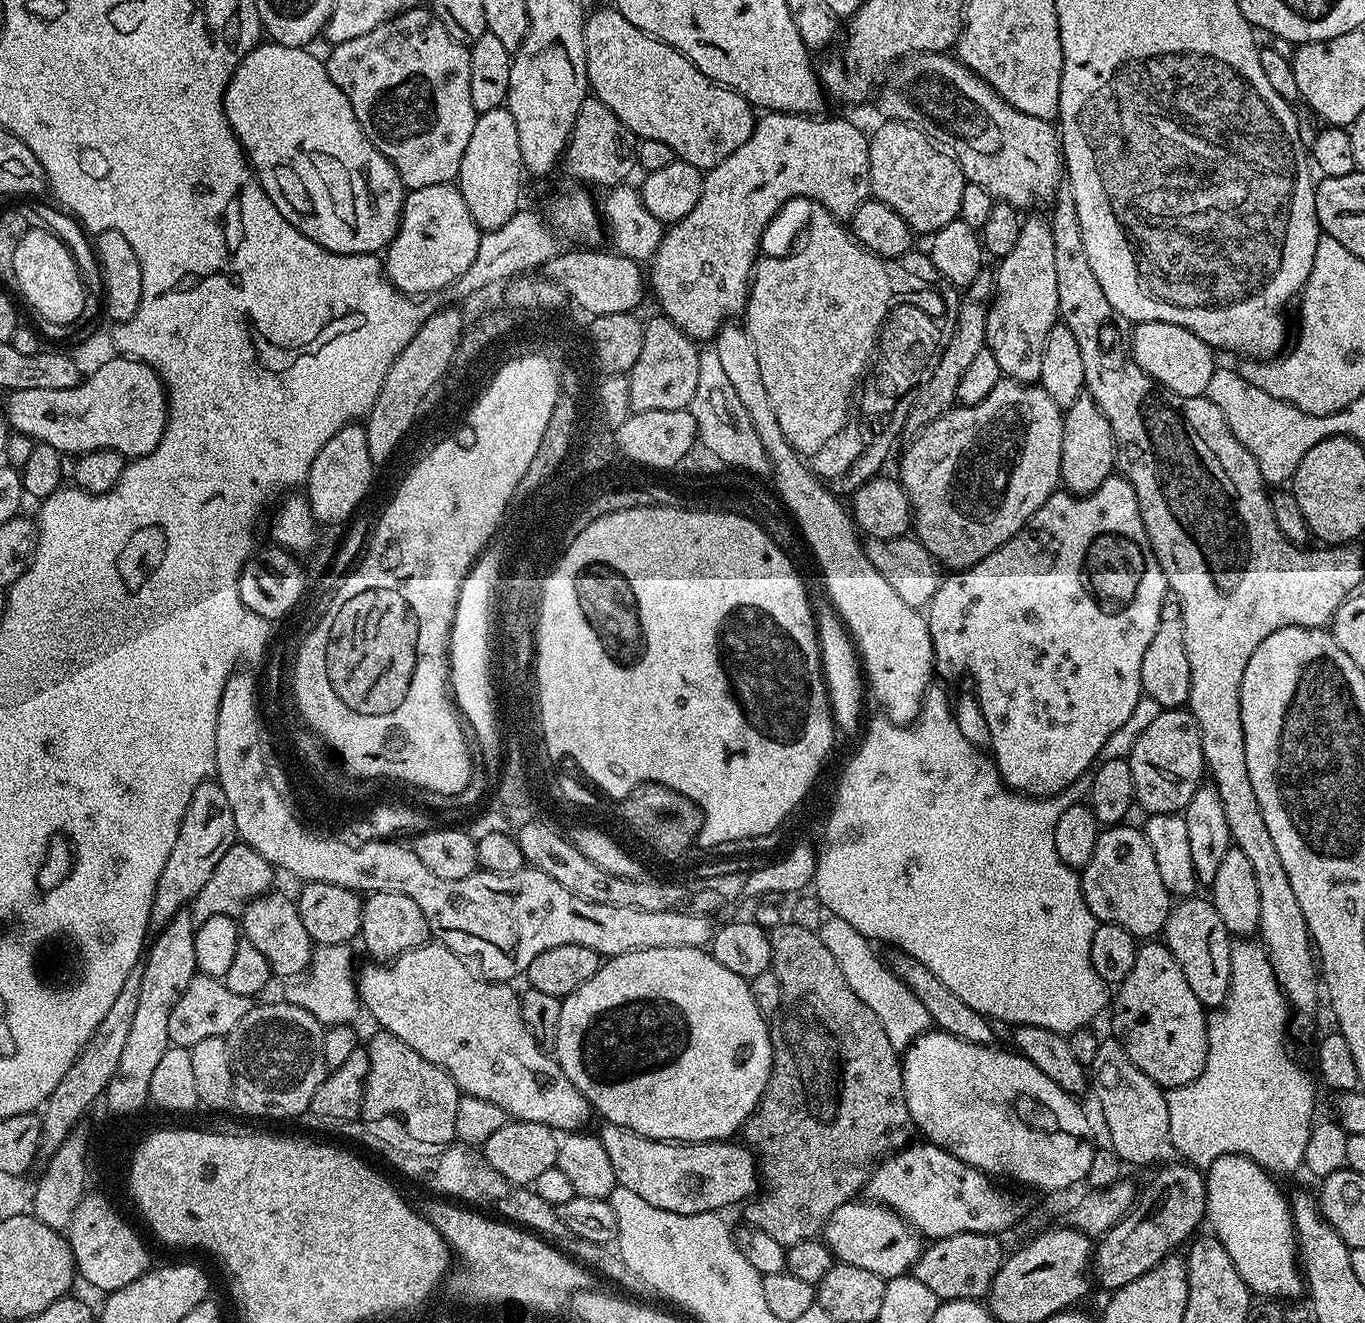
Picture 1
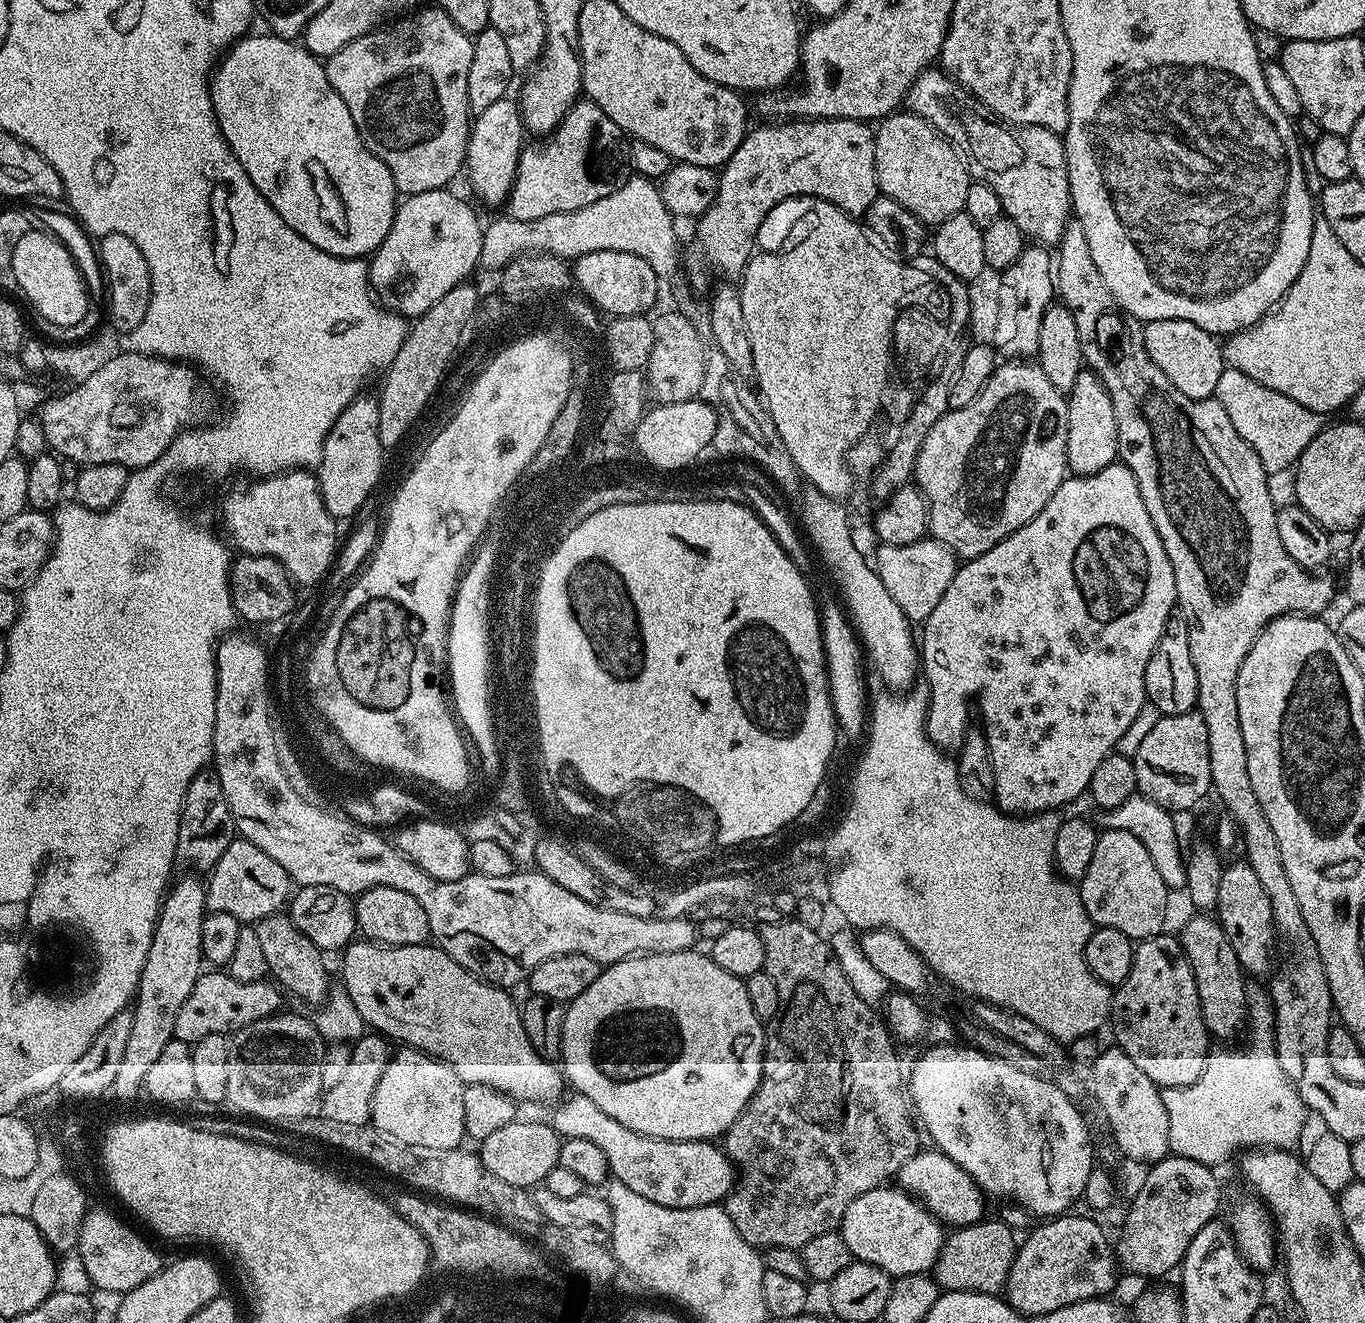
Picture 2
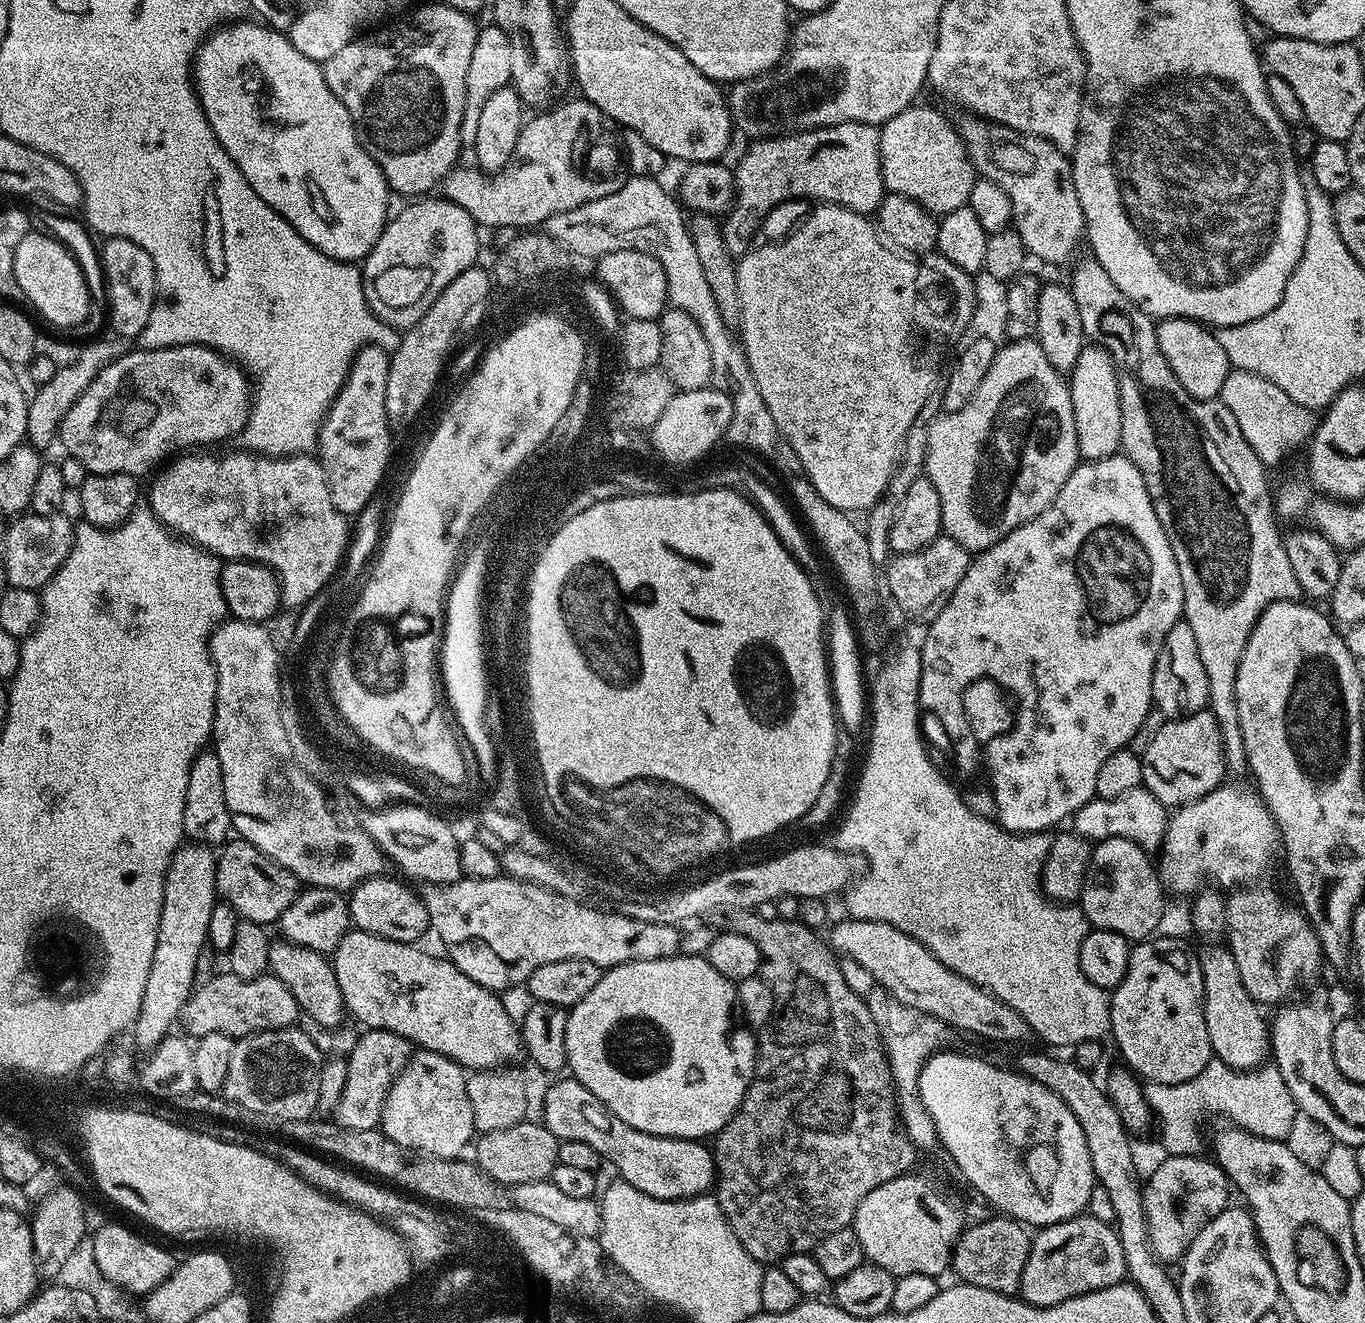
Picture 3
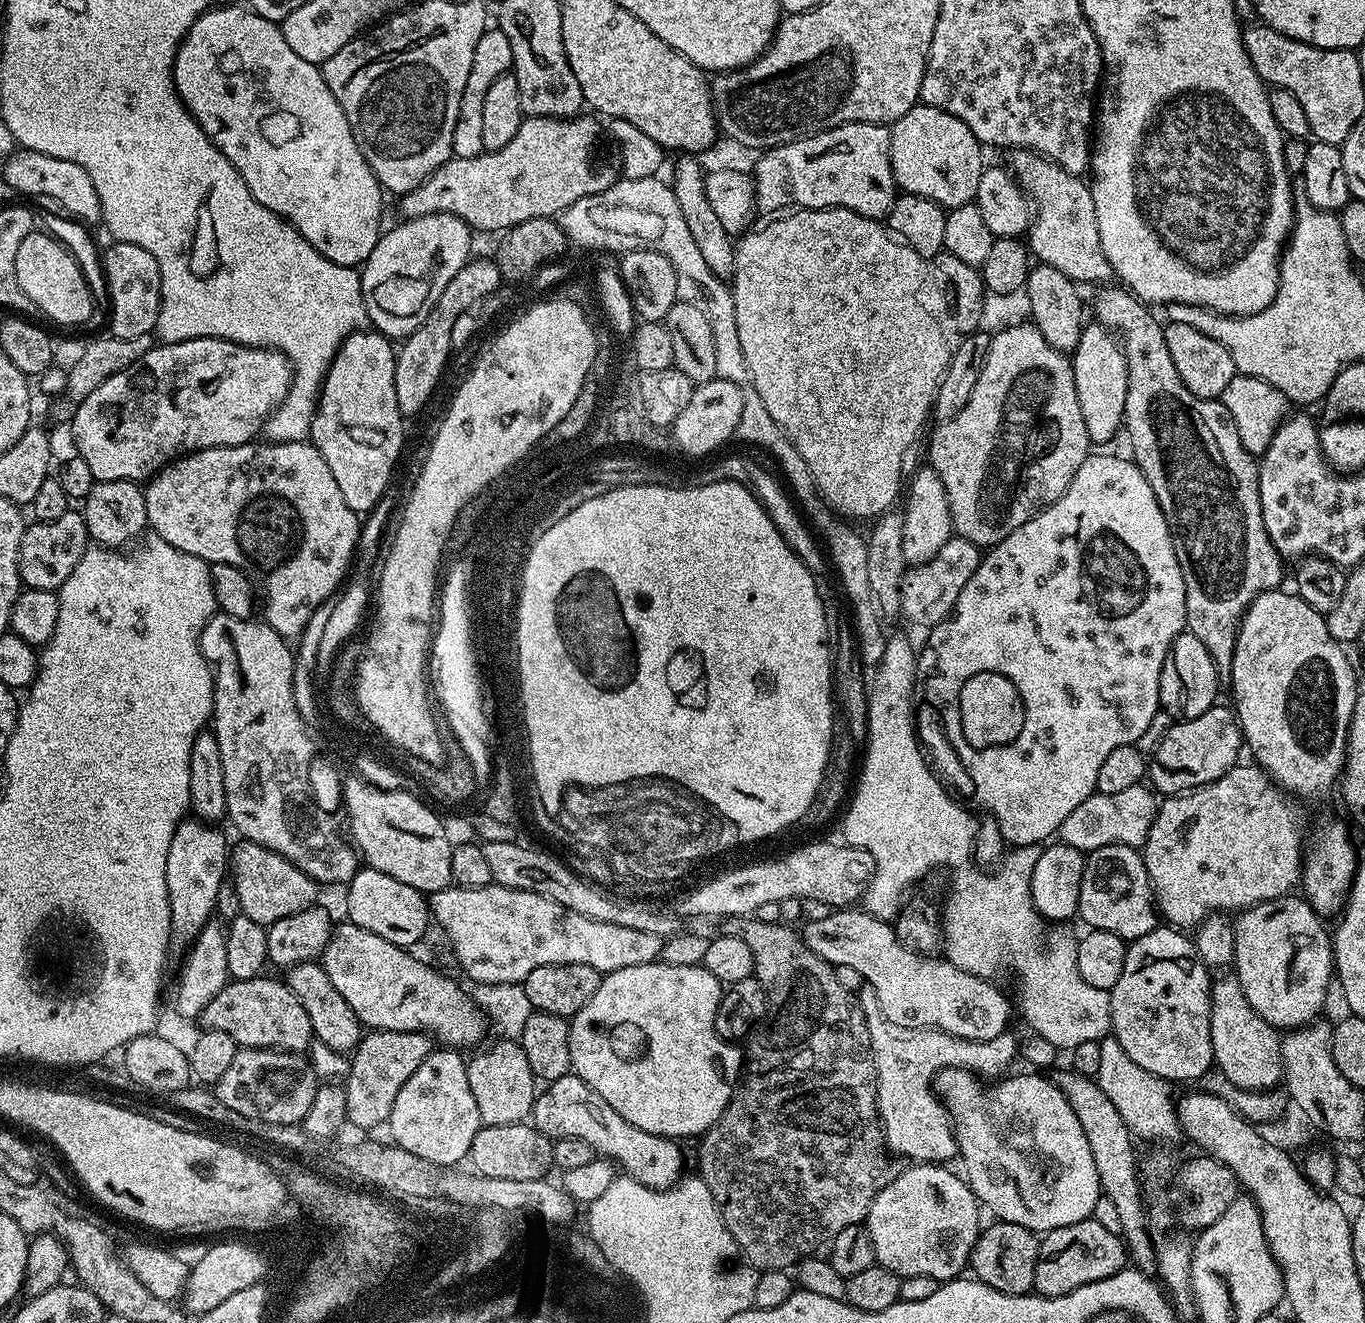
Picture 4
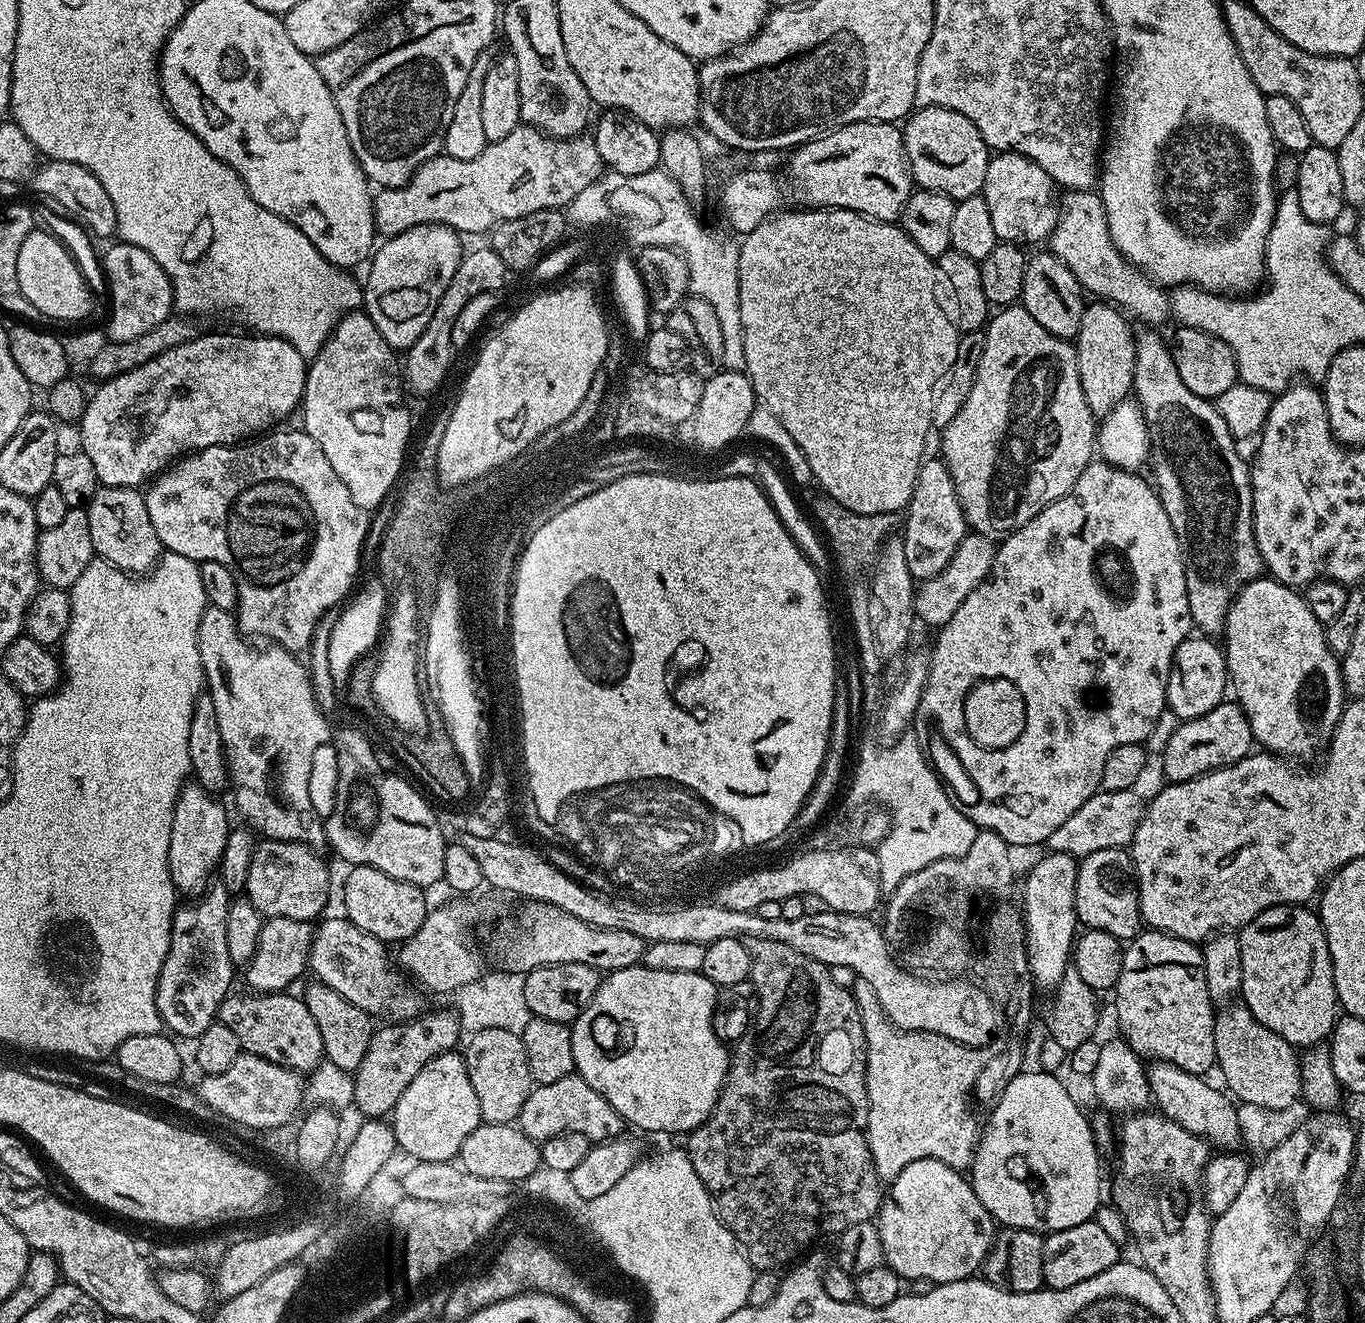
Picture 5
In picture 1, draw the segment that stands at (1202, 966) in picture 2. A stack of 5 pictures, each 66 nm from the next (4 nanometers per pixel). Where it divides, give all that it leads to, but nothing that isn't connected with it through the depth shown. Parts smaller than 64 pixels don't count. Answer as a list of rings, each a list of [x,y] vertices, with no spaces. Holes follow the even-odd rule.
[[[1184,898],[1173,907],[1164,923],[1162,943],[1168,947],[1170,954],[1182,966],[1190,990],[1204,1004],[1205,1009],[1215,1010],[1224,1003],[1230,986],[1230,954],[1234,943],[1233,937],[1226,930],[1218,910],[1214,910],[1211,899],[1196,900]]]

